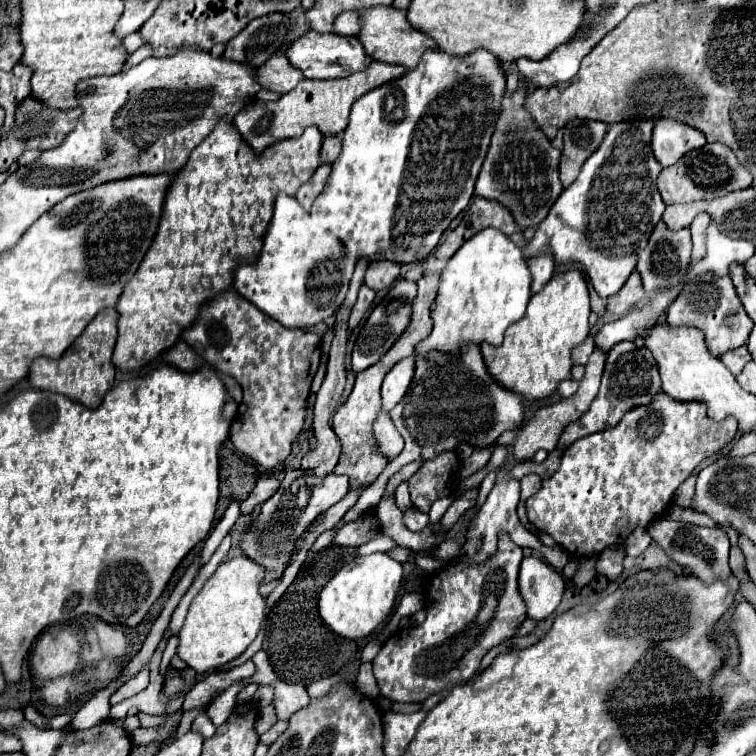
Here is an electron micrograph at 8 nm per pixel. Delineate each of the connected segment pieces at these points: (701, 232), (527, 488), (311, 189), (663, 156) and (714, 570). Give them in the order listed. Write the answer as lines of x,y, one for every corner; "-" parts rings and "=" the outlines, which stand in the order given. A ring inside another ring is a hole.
698,215
690,227
692,231
692,241
694,241
694,251
692,259
702,259
704,257
704,239
706,239
706,227
710,223
708,215
=
526,475
522,481
522,501
526,501
528,497
532,497
536,491
540,491
540,485
542,485
542,479
538,475
=
322,165
322,167
316,169
316,173
312,175
312,179
298,189
296,201
298,201
306,211
310,211
314,199
316,199
316,197
320,195
320,191
326,187
328,175
330,175
330,165
=
660,119
654,123
652,131
652,153
662,167
670,167
670,163
678,163
688,151
700,149
706,145
706,137
680,121
=
656,519
648,525
648,533
668,553
668,557
672,557
676,563
680,563
686,571
700,577
704,583
728,579
732,575
730,565
728,565
730,543
722,529
708,529
708,527
698,527
698,525
690,525
690,523
670,521
670,519

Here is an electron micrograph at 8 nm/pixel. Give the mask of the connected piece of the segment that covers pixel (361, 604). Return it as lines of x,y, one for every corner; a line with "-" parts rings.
386,553
356,557
354,561
346,563
322,589
318,599
320,617
334,633
346,639
364,639
372,635
394,609
398,591
402,587
402,579
402,565

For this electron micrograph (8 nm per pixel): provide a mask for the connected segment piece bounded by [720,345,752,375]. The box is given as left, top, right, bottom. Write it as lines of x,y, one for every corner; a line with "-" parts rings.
742,345
742,347
738,347
738,349
732,349
732,351
728,351
728,353
724,353
724,355
720,357
720,361
730,369
732,375
738,375
738,373
742,371
742,367
744,367
750,359
752,359
752,355
750,355
750,351
746,349
746,345

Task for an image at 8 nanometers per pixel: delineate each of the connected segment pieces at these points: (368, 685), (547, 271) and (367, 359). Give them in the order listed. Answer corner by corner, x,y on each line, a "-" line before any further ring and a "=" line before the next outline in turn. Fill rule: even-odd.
362,663
362,665
360,665
356,689
358,689
360,693
364,693
364,697
368,697
368,699
376,699
376,697
378,697
380,689
378,689
376,679
374,679
374,675
372,675
372,665
370,665
370,663
=
540,255
528,261
528,269
532,275
532,293
538,293
554,275
554,261
550,255
=
402,279
390,289
390,293
382,299
382,303
378,303
374,307
374,311
370,313
368,321
364,323
364,327
356,339
356,345
354,345
352,369
356,373
374,365
396,343
396,339
404,333
404,327
408,327
408,315
412,315
412,299
416,299
416,283

